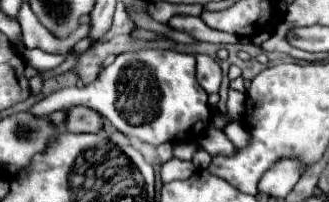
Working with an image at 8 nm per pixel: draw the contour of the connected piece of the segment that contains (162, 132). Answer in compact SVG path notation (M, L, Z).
M173 49L125 51L111 65L103 67L93 83L83 89L59 89L35 103L31 111L39 117L73 105L87 105L99 111L127 137L137 137L155 147L165 141L183 141L191 131L203 131L205 119L209 119L207 93L195 79L195 57Z

